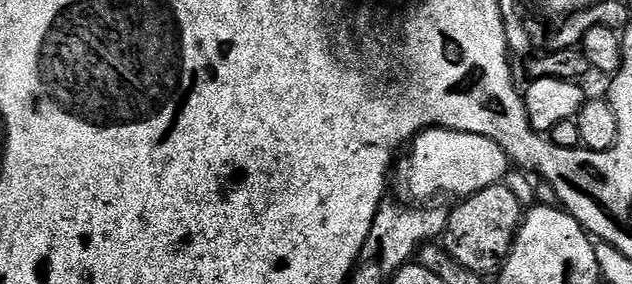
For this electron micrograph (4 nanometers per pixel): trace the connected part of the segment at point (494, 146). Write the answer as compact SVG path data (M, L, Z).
M433 128L431 130L421 130L410 143L408 158L401 157L398 165L394 170L394 178L400 181L400 186L404 190L408 190L408 194L412 198L417 198L417 203L428 204L431 198L436 198L439 194L453 194L456 200L463 200L476 194L480 190L485 190L491 186L503 183L505 181L508 170L510 171L510 163L506 155L502 152L502 148L494 140L490 140L486 136L478 136L477 134L463 134L457 130L441 130Z

